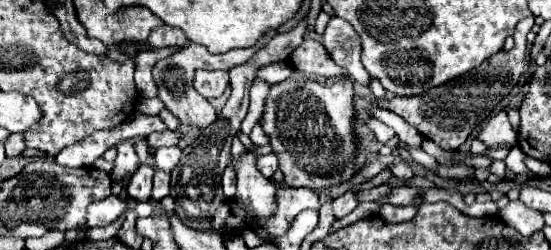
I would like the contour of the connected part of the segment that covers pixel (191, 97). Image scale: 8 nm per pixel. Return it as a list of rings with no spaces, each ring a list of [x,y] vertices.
[[[186,43],[182,49],[178,49],[176,53],[172,53],[170,57],[164,57],[160,59],[154,69],[152,69],[152,75],[156,79],[156,85],[158,85],[158,97],[164,101],[166,109],[170,109],[180,121],[182,125],[188,125],[188,127],[208,127],[210,123],[216,121],[216,111],[214,107],[208,103],[208,99],[204,99],[202,95],[198,95],[198,91],[194,89],[194,71],[196,69],[222,69],[218,65],[224,65],[226,71],[230,71],[232,67],[238,67],[242,63],[246,63],[254,53],[256,53],[258,47],[250,47],[250,49],[232,49],[228,53],[222,53],[222,55],[212,55],[208,53],[206,47],[200,47],[196,43]]]

